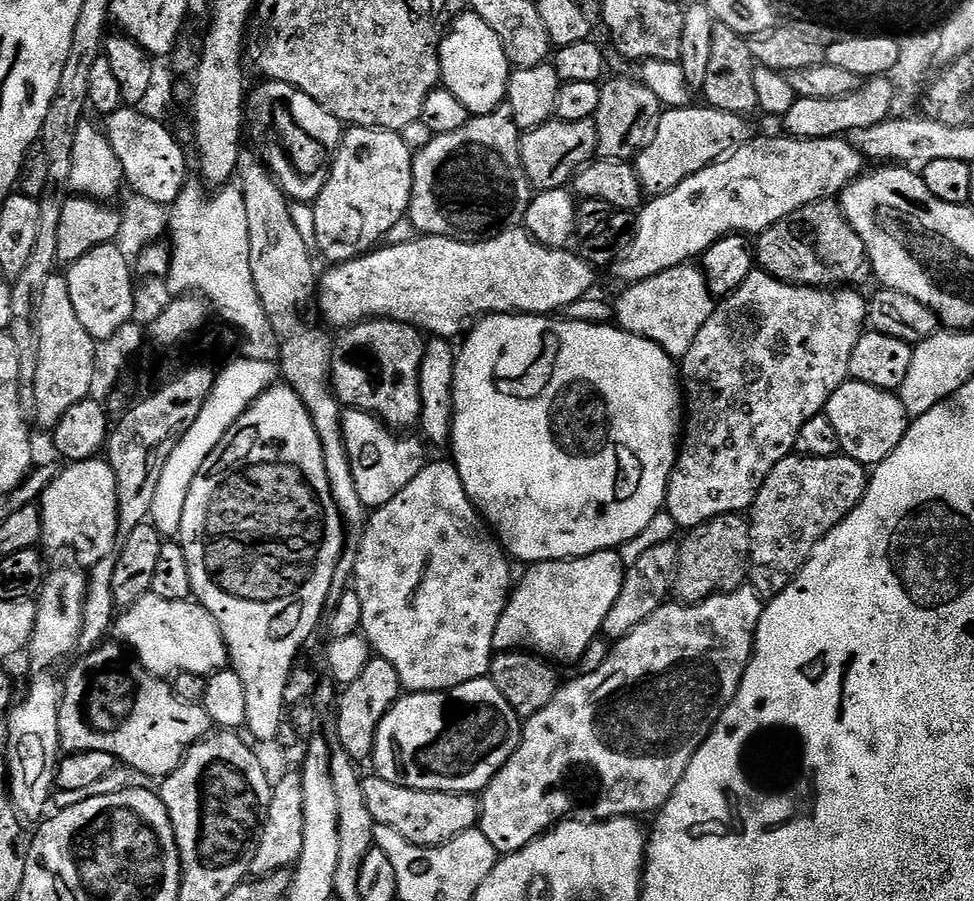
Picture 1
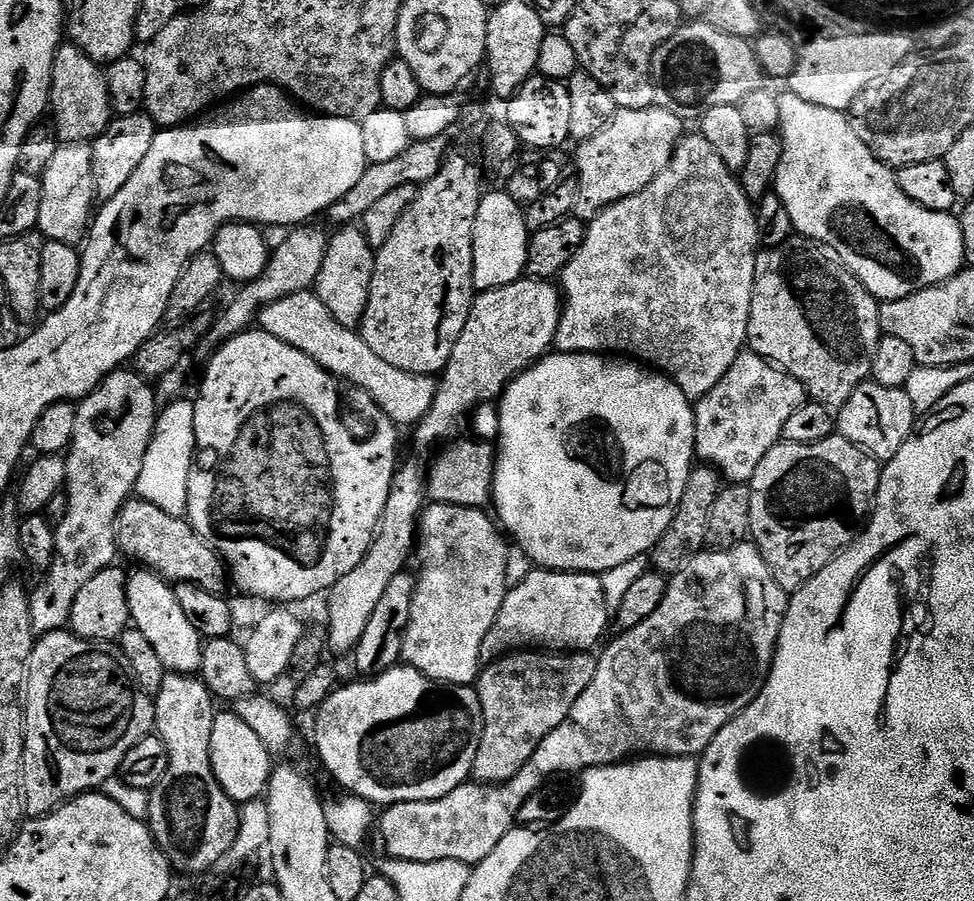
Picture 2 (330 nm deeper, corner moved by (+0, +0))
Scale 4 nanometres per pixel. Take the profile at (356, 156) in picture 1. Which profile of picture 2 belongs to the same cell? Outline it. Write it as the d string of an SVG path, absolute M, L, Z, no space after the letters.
M340 226L331 233L326 262L322 262L322 271L318 273L314 291L322 306L326 306L326 310L330 310L330 314L334 314L342 326L356 330L364 321L375 265L376 252L370 242L366 242L363 227Z

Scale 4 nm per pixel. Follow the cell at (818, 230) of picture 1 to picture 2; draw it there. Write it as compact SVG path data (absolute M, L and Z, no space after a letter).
M793 234L782 246L764 248L757 255L747 347L802 382L805 393L815 403L839 410L850 394L871 377L874 350L878 350L882 335L880 306L881 301L870 295L860 279L823 244Z

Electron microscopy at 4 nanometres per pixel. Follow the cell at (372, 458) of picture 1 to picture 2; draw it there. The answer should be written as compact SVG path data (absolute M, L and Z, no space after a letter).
M457 439L426 472L426 492L437 504L453 504L467 508L487 509L493 503L492 487L496 477L497 449L487 440Z

